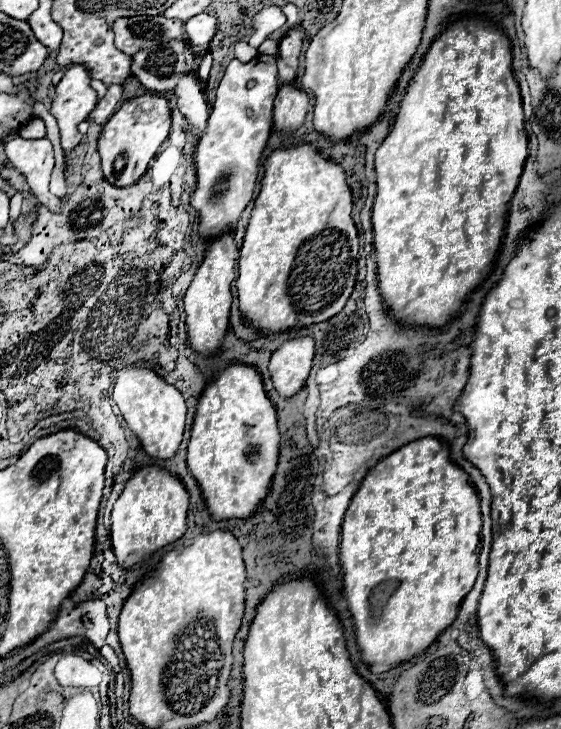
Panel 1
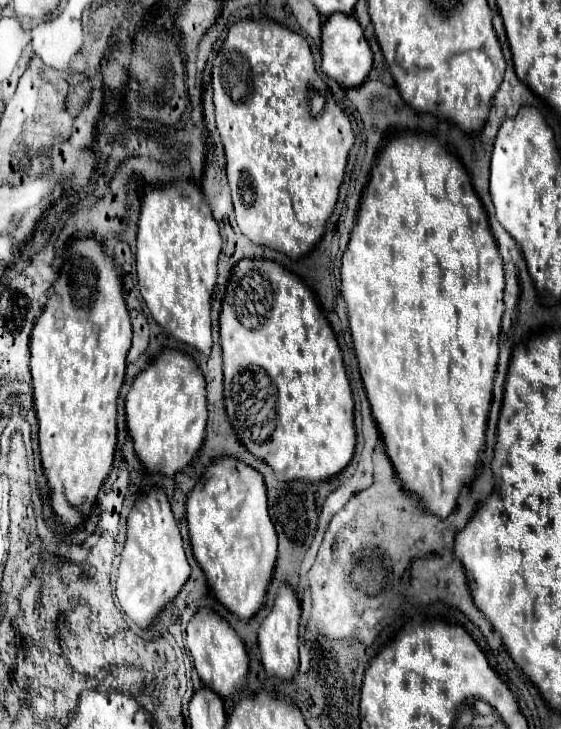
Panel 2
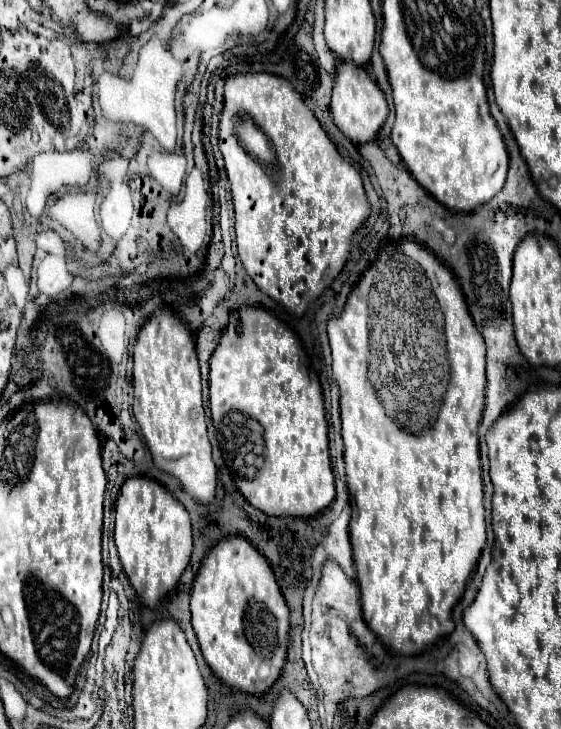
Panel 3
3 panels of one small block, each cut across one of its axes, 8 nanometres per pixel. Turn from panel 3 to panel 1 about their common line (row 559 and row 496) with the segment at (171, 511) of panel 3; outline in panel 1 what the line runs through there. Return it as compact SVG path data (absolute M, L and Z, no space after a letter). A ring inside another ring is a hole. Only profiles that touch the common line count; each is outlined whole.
M146 466L134 472L112 508L110 536L118 564L122 568L130 568L142 560L148 560L158 548L182 538L186 532L188 500L190 496L184 484L168 470Z

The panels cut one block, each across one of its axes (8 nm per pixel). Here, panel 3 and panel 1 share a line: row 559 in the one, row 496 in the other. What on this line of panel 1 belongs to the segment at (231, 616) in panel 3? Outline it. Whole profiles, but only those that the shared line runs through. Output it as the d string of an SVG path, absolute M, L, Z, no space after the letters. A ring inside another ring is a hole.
M228 364L220 372L220 376L214 382L210 382L206 390L200 394L188 442L188 468L192 476L198 480L206 506L216 520L242 518L254 514L256 506L266 496L270 480L274 476L274 468L278 462L278 440L280 434L276 428L276 408L264 392L260 374L250 364Z

